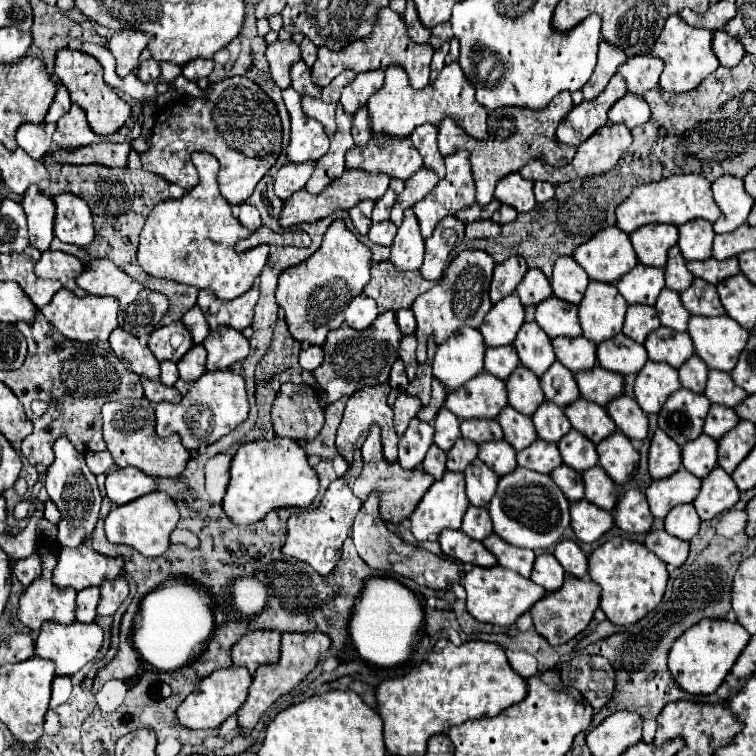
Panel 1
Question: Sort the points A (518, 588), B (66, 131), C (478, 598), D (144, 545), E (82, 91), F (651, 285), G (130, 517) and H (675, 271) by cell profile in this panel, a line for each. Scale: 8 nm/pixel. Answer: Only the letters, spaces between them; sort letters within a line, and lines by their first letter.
A C
B
D G
E
F
H

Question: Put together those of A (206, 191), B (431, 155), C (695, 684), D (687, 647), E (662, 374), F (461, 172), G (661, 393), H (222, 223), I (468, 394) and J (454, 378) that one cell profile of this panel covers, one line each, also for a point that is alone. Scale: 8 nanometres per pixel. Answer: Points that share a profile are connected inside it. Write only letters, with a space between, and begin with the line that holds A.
A H
B
C D
E G
F
I
J

